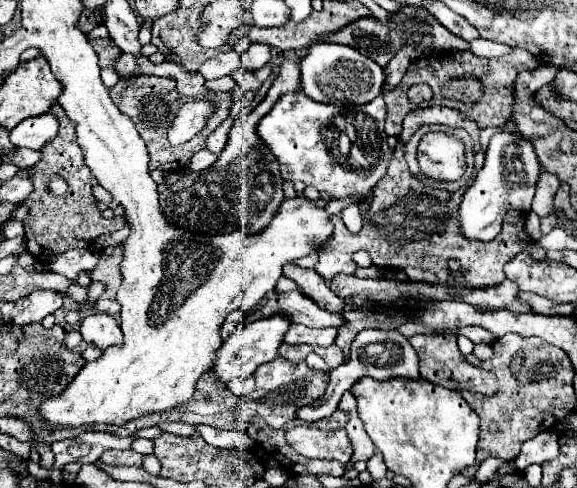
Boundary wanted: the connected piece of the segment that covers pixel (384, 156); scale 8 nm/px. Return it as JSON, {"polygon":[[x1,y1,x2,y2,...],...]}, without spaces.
{"polygon":[[296,91,278,97,274,109,256,125,256,133,278,159,280,173,286,181,302,181,332,199,350,195,364,199,384,177,388,161,392,159,392,151,386,143,384,119,386,105,382,95,368,105,340,109,340,105,316,103,302,91]]}

